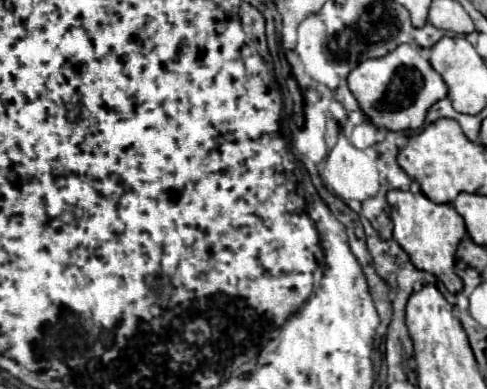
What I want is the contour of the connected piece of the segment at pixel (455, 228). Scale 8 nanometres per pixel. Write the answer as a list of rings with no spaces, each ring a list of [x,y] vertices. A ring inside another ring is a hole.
[[[388,191],[388,203],[390,203],[390,217],[394,223],[392,237],[400,243],[400,247],[408,253],[412,265],[416,269],[422,269],[426,273],[432,273],[438,277],[450,293],[462,291],[462,279],[454,273],[454,255],[456,247],[466,235],[464,219],[456,213],[456,209],[450,203],[436,205],[422,193],[410,193],[410,191]]]

